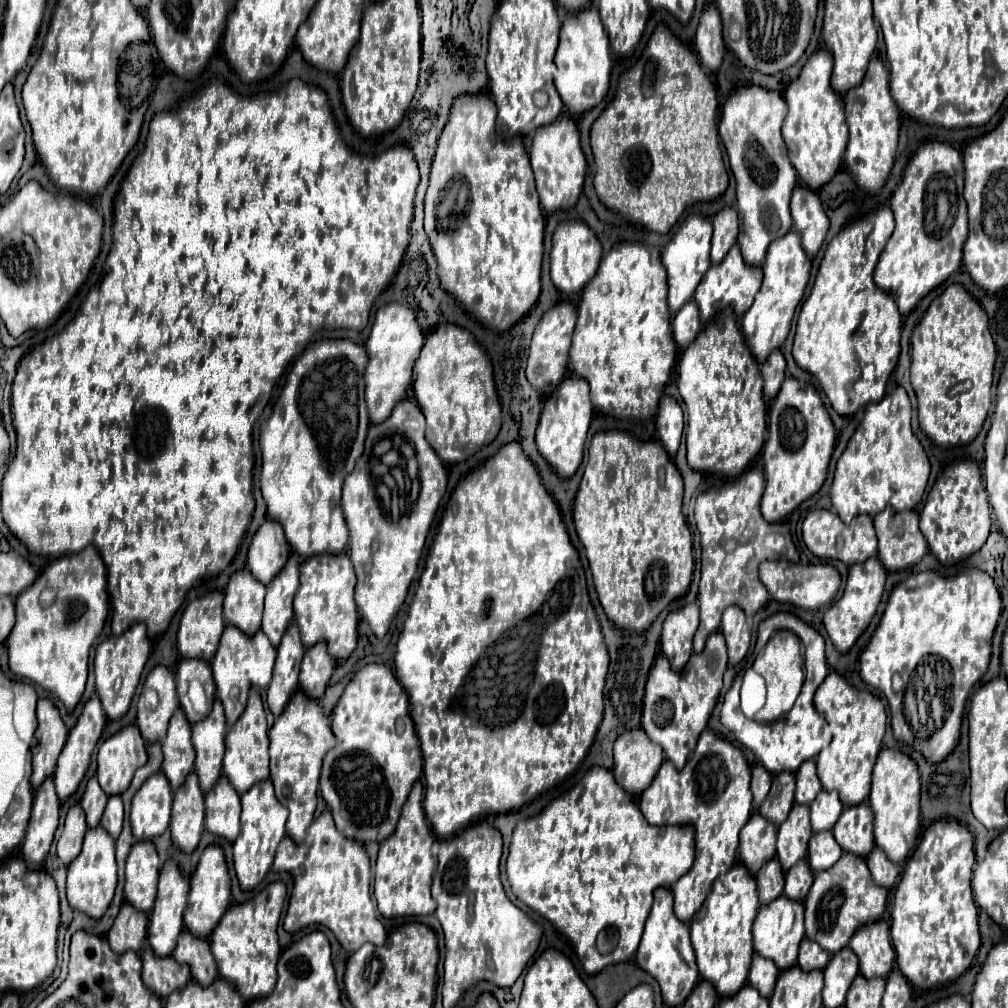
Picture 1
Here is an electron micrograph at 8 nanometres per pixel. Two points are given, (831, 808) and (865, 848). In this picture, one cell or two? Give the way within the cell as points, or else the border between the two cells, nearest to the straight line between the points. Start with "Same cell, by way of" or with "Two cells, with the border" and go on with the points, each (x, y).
Two cells, with the border (832, 831), (832, 828), (836, 825), (836, 822), (838, 821), (838, 818), (840, 817), (840, 814), (842, 814), (842, 810), (844, 810), (845, 807)

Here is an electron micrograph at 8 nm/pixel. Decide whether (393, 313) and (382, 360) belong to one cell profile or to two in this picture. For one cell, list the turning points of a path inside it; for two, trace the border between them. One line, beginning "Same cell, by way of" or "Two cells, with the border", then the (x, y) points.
Same cell, by way of (386, 336)

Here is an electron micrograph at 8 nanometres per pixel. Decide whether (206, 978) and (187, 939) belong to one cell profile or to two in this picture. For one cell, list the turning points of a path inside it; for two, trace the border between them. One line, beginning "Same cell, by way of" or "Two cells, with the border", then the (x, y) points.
Same cell, by way of (196, 958)

